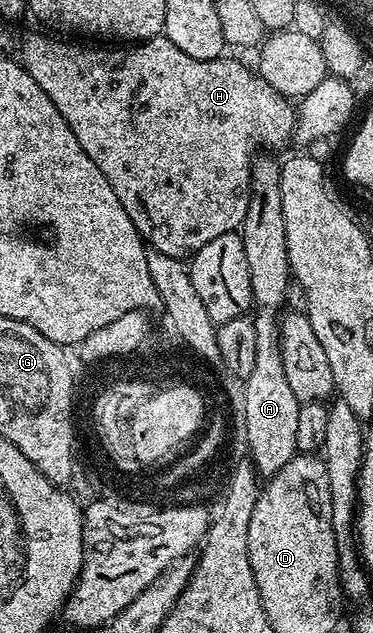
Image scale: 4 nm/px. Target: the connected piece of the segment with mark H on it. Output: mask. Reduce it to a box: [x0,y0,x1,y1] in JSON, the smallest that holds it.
[19,35,297,260]

